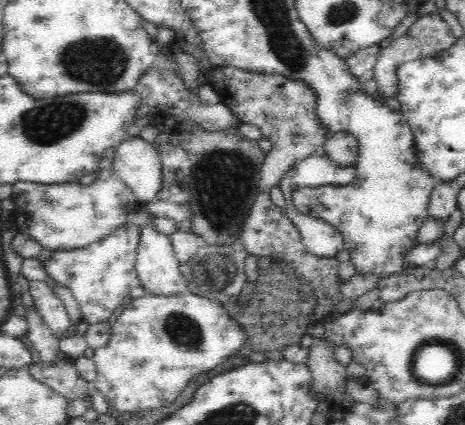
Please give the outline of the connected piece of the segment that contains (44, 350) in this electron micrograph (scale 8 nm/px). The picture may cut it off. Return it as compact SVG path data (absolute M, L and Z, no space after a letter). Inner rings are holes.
M31 307L25 316L28 322L28 329L24 334L26 341L31 344L34 352L35 361L40 363L58 363L64 357L59 350L59 339L48 326L42 323L39 313L36 313L35 307Z

